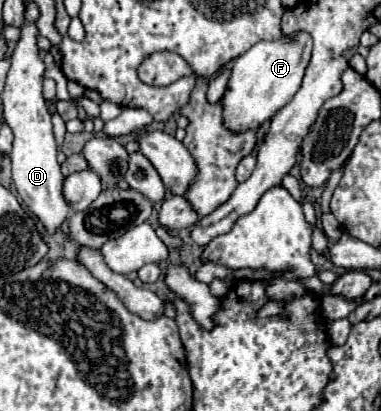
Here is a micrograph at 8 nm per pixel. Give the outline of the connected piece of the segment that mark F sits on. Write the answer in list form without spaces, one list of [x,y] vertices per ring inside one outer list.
[[[299,33],[295,39],[283,37],[273,43],[257,43],[239,59],[235,59],[231,67],[231,77],[221,97],[223,125],[231,133],[259,129],[297,93],[309,57],[311,57],[311,37],[307,37],[307,33]]]

